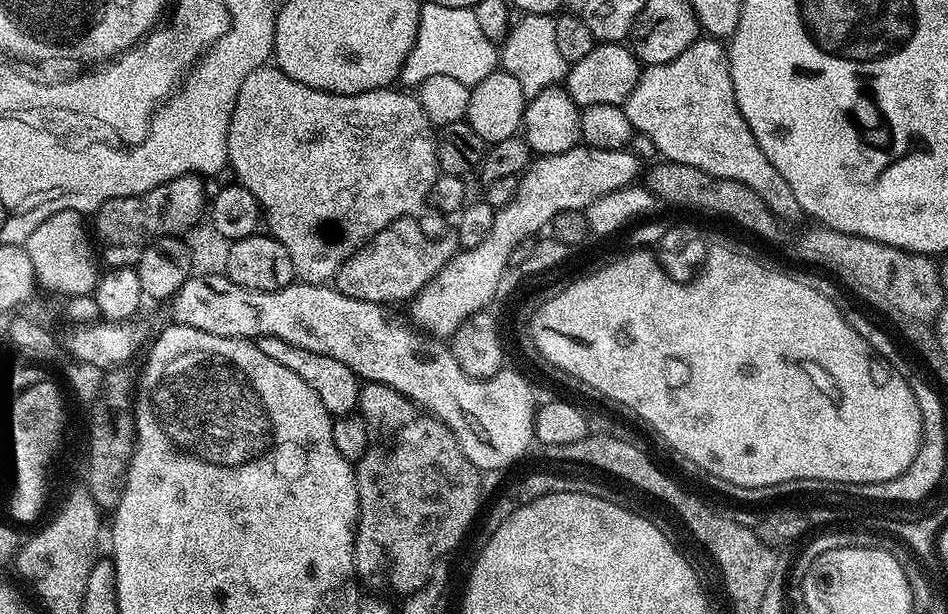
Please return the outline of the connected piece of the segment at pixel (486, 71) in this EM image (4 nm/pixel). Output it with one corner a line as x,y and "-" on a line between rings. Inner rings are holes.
428,2
421,7
416,41
400,72
399,83
418,86
434,74
447,74
450,78
458,78
458,82
471,86
482,82
482,78
497,71
497,68
497,45
492,44
486,34
482,34
471,8
438,6
434,2

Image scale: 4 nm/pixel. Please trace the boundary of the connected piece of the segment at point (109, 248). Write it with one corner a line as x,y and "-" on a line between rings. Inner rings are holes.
199,175
179,176
170,182
154,186
141,196
110,198
94,213
94,236
102,260
108,268
131,268
142,258
142,250
163,236
183,237
200,219
205,219
209,193
204,193
205,181

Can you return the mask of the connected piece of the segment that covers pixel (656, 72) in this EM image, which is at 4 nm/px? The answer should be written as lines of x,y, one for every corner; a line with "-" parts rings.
697,38
670,63
645,67
641,71
640,80
622,107
630,118
633,129
646,134
646,138
654,142
657,153
664,160
694,166
711,176
742,182
742,186
750,186
750,190
754,190
754,194
758,194
758,198
766,202
766,206
777,218
801,215
802,210
794,198
794,190
790,190
790,186
786,186
786,178
782,178
782,174
778,174
778,170
770,166
766,154
762,154
762,146
758,146
754,134
750,134
746,118
742,118
742,110
738,110
734,82
730,78
728,49
719,39

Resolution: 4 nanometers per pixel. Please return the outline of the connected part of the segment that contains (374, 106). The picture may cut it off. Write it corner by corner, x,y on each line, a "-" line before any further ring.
265,66
254,70
242,82
242,90
238,90
238,102
234,102
234,114
230,118
228,131
228,164
236,171
235,179
250,190
258,198
266,221
267,231
276,237
286,251
290,253
290,262
294,262
296,275
305,284
327,285
335,277
336,272
364,244
369,244
390,222
403,216
419,213
419,208
426,204
430,190
438,175
436,162
436,137
434,125
426,118
419,99
415,95
407,96
404,92
395,92
395,87
379,88
373,92
363,92
353,96
343,96
333,92
314,90
310,86
302,86
302,82
294,82
283,70
275,66

